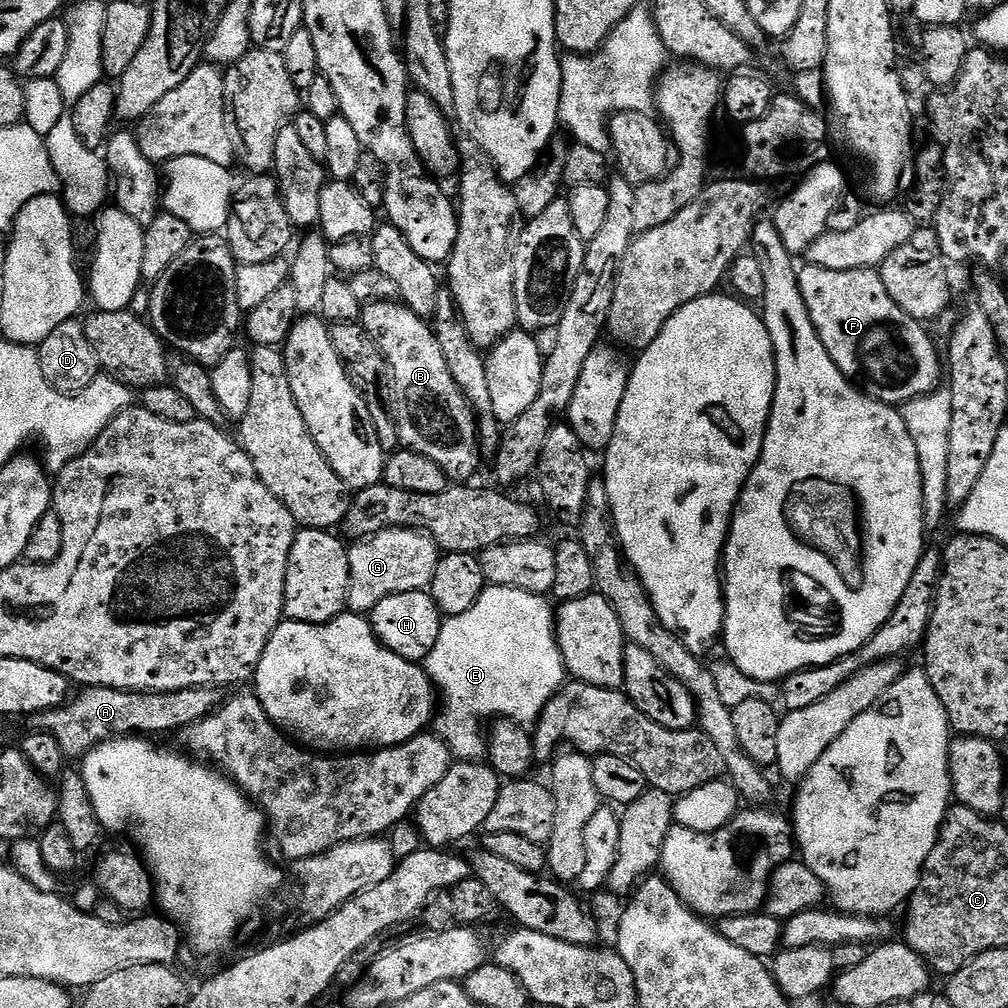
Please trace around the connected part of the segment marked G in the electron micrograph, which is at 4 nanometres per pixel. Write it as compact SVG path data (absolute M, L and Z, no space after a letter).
M391 528L353 543L348 548L350 586L348 608L356 614L368 614L382 598L399 592L418 592L427 589L434 578L442 553L431 535L414 528Z

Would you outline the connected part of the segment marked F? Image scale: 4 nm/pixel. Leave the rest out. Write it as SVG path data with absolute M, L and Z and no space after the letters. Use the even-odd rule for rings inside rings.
M805 263L796 277L826 354L844 376L862 385L865 396L903 406L941 387L942 356L936 353L931 334L890 298L877 269L822 270L822 266Z

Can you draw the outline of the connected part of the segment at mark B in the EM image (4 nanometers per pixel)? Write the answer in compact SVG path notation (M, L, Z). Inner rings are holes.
M396 300L363 305L362 323L370 338L374 338L382 350L390 369L390 407L392 418L396 421L396 432L400 435L400 444L407 451L430 458L430 462L438 462L449 481L471 481L468 479L479 470L482 461L478 417L458 382L454 382L450 366L446 366L446 357L442 355L442 346L438 346L433 325L425 317L414 314L414 310L410 310L407 304Z

